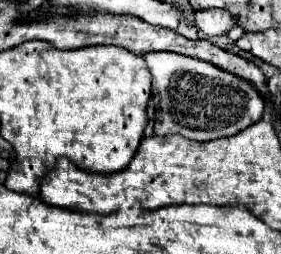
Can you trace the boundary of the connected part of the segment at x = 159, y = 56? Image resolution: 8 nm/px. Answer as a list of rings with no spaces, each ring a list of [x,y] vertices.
[[[148,52],[142,56],[152,74],[152,104],[156,108],[154,132],[158,136],[180,134],[188,140],[206,142],[242,132],[262,118],[262,94],[236,74],[226,74],[210,62],[174,52]]]

